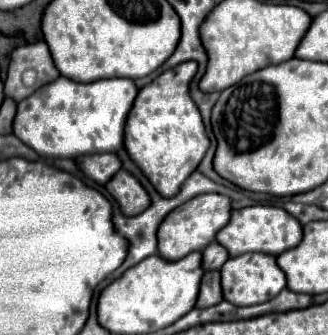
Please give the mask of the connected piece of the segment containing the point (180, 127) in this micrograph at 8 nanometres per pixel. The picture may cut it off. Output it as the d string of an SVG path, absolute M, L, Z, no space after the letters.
M186 61L158 75L138 91L130 119L126 119L124 147L130 159L140 167L154 189L166 197L180 191L182 183L198 167L206 149L210 147L200 111L188 95L188 85L196 69L196 63Z

